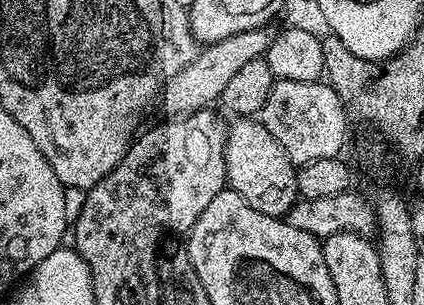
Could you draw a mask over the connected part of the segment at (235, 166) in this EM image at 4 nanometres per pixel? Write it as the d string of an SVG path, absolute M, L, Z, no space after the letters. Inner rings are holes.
M239 118L227 129L227 145L225 146L225 164L227 166L227 183L253 210L261 210L261 214L269 214L280 218L295 201L300 199L297 190L297 166L285 154L281 142L265 130L265 126L255 118Z

